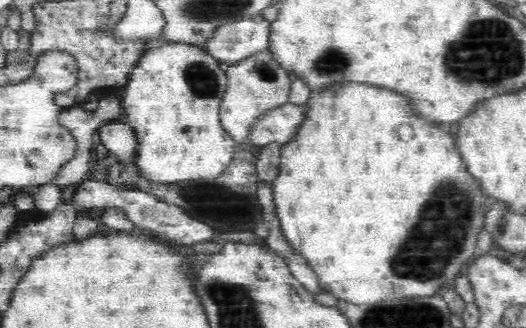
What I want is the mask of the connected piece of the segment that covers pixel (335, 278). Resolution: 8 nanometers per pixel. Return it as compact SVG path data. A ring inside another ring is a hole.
M337 81L321 87L313 87L308 101L303 104L303 119L297 133L280 148L280 172L272 185L276 208L284 236L297 253L308 259L317 272L322 287L332 291L340 300L356 304L374 304L399 298L420 298L435 295L441 287L453 281L473 263L477 255L478 239L485 232L485 207L493 199L483 191L481 181L477 181L458 150L458 138L445 131L443 123L427 119L416 109L409 95L393 91L387 87L373 87L369 83Z

